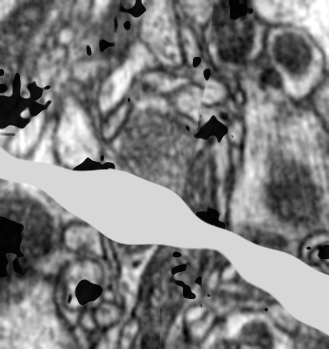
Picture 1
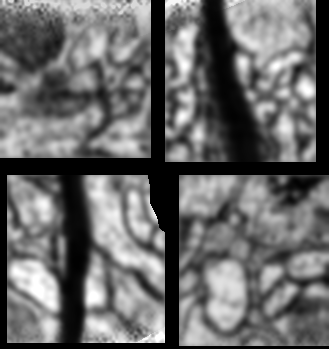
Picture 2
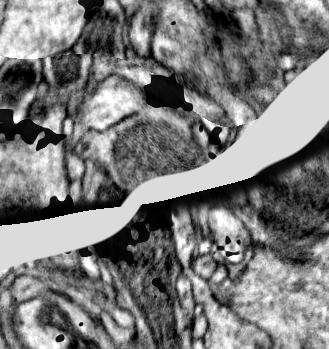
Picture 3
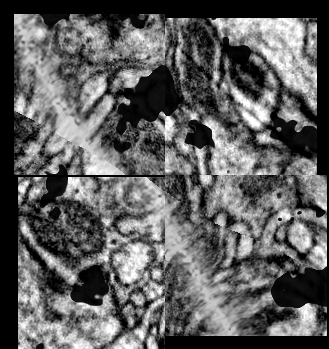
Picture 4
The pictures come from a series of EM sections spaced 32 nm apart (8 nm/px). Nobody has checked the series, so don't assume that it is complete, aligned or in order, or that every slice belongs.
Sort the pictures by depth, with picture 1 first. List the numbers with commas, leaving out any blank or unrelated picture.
1, 3, 4, 2

